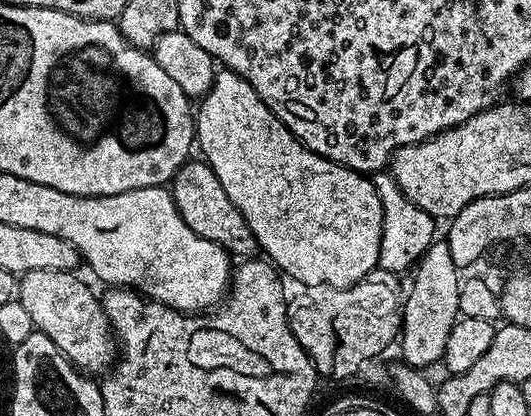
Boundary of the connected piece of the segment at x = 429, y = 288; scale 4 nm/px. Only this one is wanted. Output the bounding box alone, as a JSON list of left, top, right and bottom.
[399,239,462,367]

